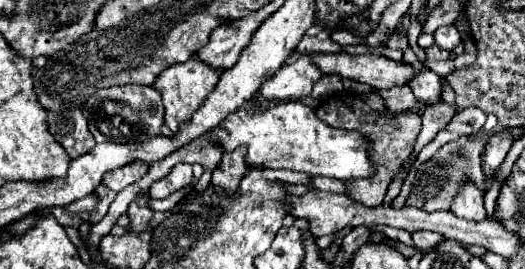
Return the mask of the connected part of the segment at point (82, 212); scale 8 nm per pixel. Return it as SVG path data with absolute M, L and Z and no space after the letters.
M92 193L84 199L70 203L70 205L52 209L52 215L56 215L56 219L62 227L78 229L82 223L90 223L90 211L94 211L96 205L98 205L98 197Z

